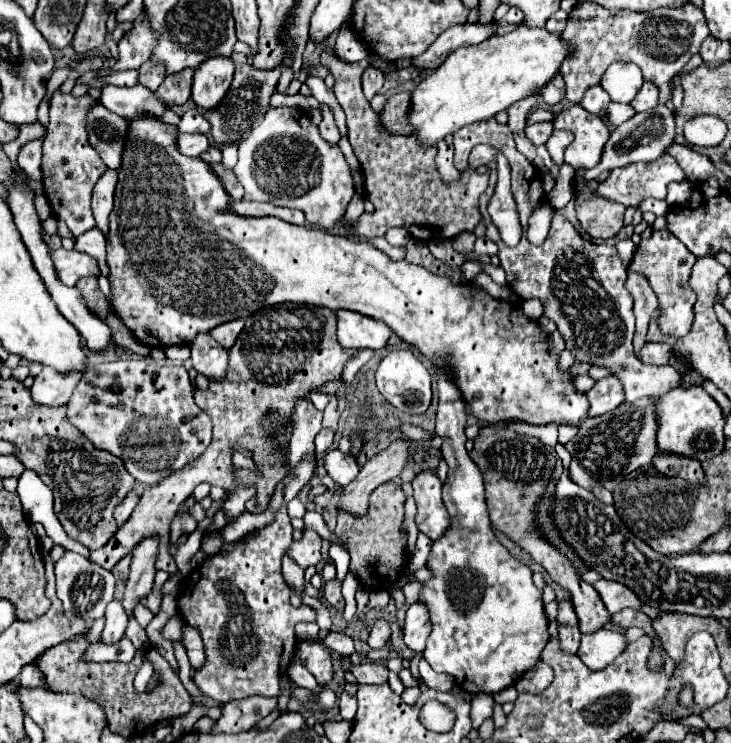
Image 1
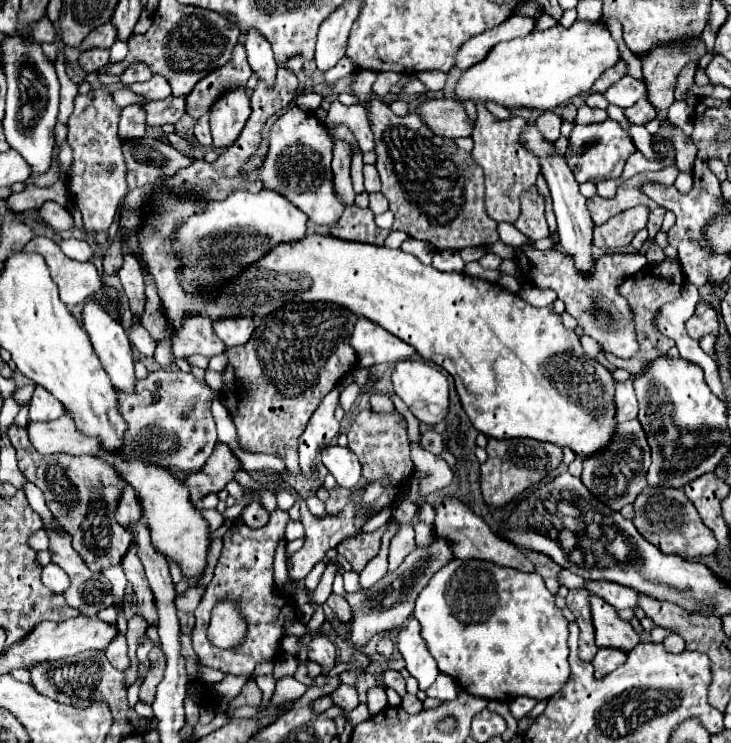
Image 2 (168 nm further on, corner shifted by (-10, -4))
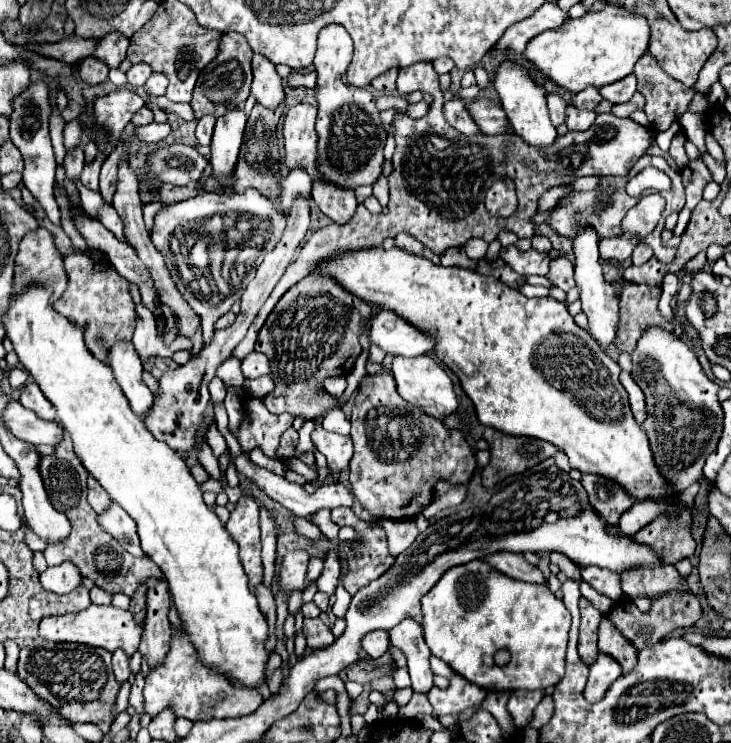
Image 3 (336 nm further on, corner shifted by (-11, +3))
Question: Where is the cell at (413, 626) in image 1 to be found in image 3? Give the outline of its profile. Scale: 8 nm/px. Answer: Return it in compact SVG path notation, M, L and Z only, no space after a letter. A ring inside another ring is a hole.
M410 617L404 619L400 625L390 629L390 643L398 647L408 659L412 689L418 693L428 693L434 675L430 671L430 651L426 649L420 623Z

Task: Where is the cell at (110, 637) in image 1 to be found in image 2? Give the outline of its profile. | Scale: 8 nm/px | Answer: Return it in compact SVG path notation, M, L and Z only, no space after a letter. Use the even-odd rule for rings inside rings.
M117 634L117 638L109 644L109 648L105 650L107 660L113 664L113 668L117 670L125 670L129 666L129 658L127 658L127 640L123 634Z

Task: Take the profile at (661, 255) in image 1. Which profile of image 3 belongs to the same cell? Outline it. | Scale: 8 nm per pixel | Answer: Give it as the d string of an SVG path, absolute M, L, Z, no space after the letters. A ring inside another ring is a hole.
M628 283L622 289L620 299L620 323L614 339L614 347L620 353L634 353L638 339L650 327L662 327L670 331L668 323L658 311L658 299L662 295L660 287Z

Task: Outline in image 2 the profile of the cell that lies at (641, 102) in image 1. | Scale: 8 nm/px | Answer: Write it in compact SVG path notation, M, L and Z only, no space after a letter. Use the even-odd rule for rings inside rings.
M647 98L639 100L637 104L633 104L631 108L625 110L625 118L629 122L633 122L633 124L647 124L647 122L651 122L655 118L655 114L657 112L655 112L655 108L651 106L651 102Z

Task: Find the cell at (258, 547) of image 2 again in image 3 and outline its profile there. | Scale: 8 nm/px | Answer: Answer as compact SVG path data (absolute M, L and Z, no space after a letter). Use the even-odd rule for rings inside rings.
M240 497L236 509L230 513L226 523L230 537L240 547L240 561L250 579L250 591L262 583L262 561L260 561L260 527L258 527L258 509L252 497Z

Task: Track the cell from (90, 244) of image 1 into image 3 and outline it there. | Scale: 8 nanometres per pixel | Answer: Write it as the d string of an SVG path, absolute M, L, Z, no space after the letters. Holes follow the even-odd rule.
M30 81L26 91L16 95L12 99L12 115L10 115L10 141L18 147L18 151L24 157L24 185L30 189L30 193L38 199L38 203L44 207L46 215L54 225L60 225L60 209L54 199L54 171L56 171L56 161L54 161L54 151L50 145L50 115L52 115L52 105L50 105L50 89L44 81Z

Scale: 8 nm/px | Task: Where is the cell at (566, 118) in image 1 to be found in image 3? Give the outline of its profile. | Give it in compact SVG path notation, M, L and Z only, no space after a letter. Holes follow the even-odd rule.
M436 95L430 111L422 119L412 119L398 111L392 121L396 151L392 155L394 169L388 175L390 213L373 215L363 204L359 204L352 221L344 225L330 223L314 231L302 247L298 259L288 265L260 313L254 317L242 343L234 347L232 355L236 359L244 359L254 351L258 331L278 299L288 291L288 287L306 277L322 259L328 259L338 251L380 247L386 237L396 237L402 231L418 237L418 241L438 255L448 247L462 247L470 237L480 237L490 243L504 229L516 233L520 239L530 239L536 227L534 215L538 213L538 199L548 189L572 183L576 177L584 175L624 175L646 153L652 139L650 129L634 123L630 117L620 119L612 113L600 113L590 129L568 131L564 137L558 137L552 147L552 157L540 157L536 149L520 141L516 135L508 141L504 135L478 133L474 137L466 137L456 133L456 129L444 121L440 101L444 101L442 95ZM502 175L510 175L516 181L518 191L518 211L508 219L490 217L484 209L484 189L488 189L488 185Z

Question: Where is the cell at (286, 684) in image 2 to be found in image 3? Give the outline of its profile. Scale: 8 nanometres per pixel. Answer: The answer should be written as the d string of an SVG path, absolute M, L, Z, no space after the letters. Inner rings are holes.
M172 625L172 641L170 651L164 661L156 667L150 667L144 685L144 711L154 717L160 709L172 707L178 717L186 717L192 721L208 721L208 719L226 719L226 717L242 717L250 715L260 707L262 695L256 689L238 689L228 679L224 679L218 671L202 665L196 655L196 647L192 645L184 627Z

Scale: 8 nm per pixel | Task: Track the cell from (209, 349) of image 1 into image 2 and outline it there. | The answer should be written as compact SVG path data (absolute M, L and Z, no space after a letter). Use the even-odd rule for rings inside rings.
M187 316L183 320L183 326L177 328L171 336L171 354L175 358L187 358L189 354L203 354L211 358L215 354L221 354L225 350L225 344L215 336L211 324L213 320L207 316Z

